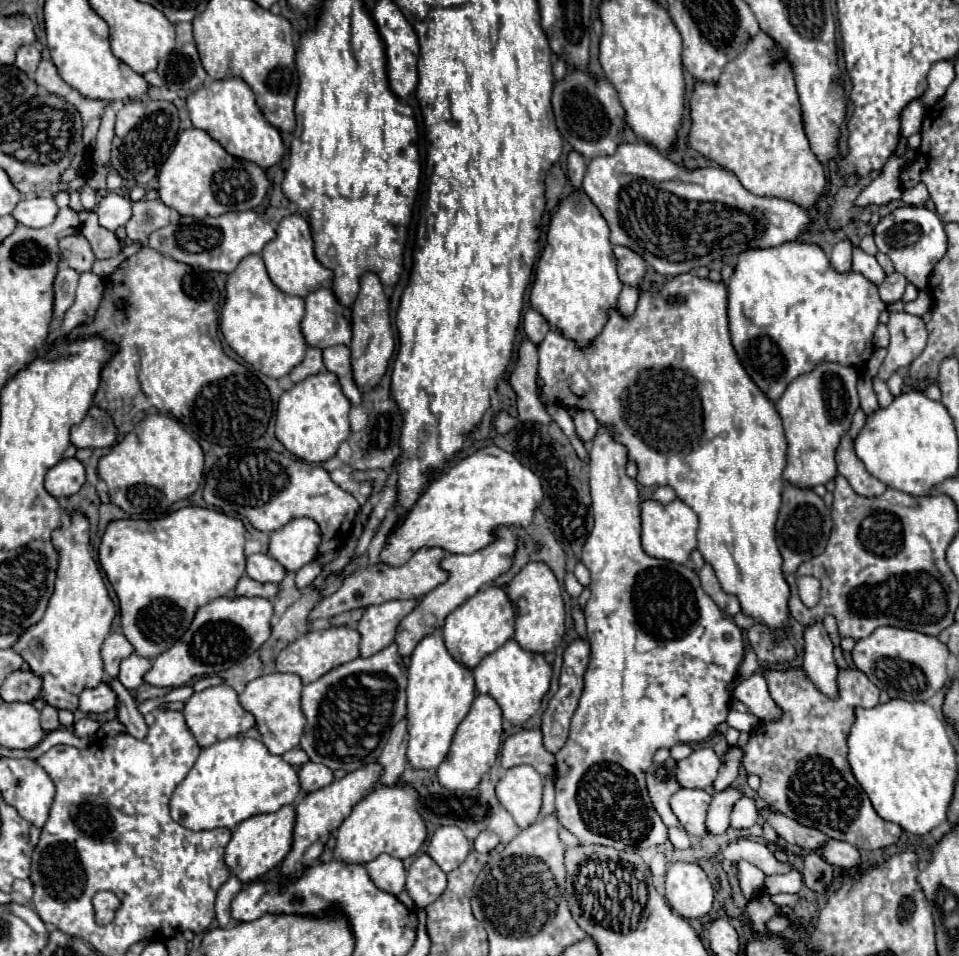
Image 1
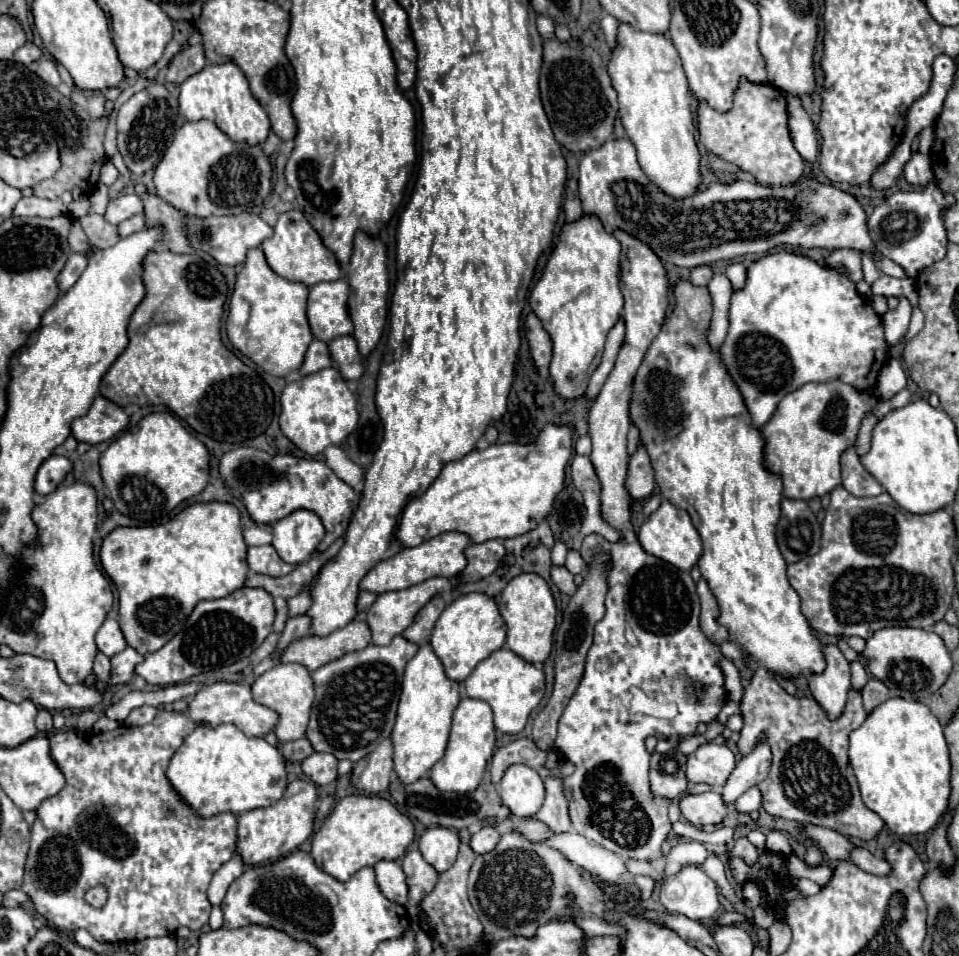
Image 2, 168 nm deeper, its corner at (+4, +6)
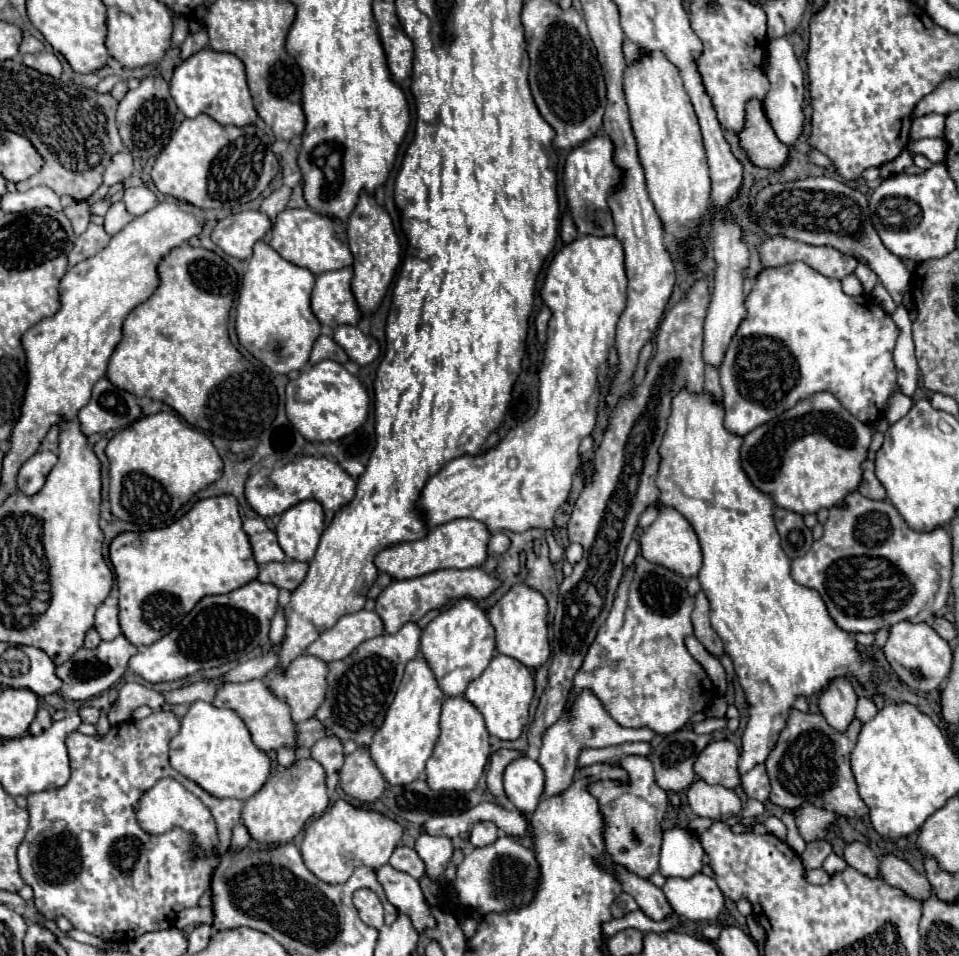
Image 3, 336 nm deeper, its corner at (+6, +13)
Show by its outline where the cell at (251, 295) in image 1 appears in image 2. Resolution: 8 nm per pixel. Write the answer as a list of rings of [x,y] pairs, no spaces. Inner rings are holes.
[[[250,249],[236,275],[234,293],[228,307],[226,333],[230,343],[270,375],[284,377],[286,373],[296,371],[304,361],[308,343],[312,341],[312,331],[306,319],[306,299],[306,285],[292,283],[276,275],[268,267],[262,249]]]

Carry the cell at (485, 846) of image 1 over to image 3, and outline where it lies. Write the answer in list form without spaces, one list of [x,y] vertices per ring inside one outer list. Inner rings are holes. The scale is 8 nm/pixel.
[[[478,822],[474,824],[474,828],[470,830],[470,844],[472,846],[488,846],[488,844],[494,844],[494,840],[498,838],[498,828],[490,822]]]

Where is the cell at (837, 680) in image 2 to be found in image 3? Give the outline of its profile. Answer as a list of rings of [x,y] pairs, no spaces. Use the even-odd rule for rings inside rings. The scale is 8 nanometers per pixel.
[[[846,678],[832,680],[828,688],[818,696],[822,716],[838,732],[846,732],[850,722],[854,720],[856,700],[856,692]]]

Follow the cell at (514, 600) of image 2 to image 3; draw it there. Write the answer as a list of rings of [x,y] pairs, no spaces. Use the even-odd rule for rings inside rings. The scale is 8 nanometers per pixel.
[[[516,584],[502,596],[492,610],[488,612],[488,620],[496,632],[496,650],[500,654],[512,656],[528,668],[538,668],[550,658],[550,644],[548,644],[548,626],[546,626],[548,604],[540,592],[526,588],[524,584]]]

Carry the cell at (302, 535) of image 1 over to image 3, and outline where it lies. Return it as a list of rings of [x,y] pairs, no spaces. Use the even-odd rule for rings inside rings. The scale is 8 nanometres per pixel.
[[[304,500],[280,516],[276,526],[278,542],[292,560],[310,562],[324,532],[324,512],[320,502]]]

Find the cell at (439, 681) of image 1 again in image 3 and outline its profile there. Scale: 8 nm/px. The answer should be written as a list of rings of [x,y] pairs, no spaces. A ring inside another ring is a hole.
[[[414,658],[404,672],[404,678],[396,690],[394,702],[390,704],[384,724],[372,738],[368,754],[382,772],[384,780],[392,786],[410,784],[422,776],[426,760],[432,756],[434,744],[440,734],[440,708],[444,702],[444,692],[438,688],[438,682],[428,668],[424,658]]]

